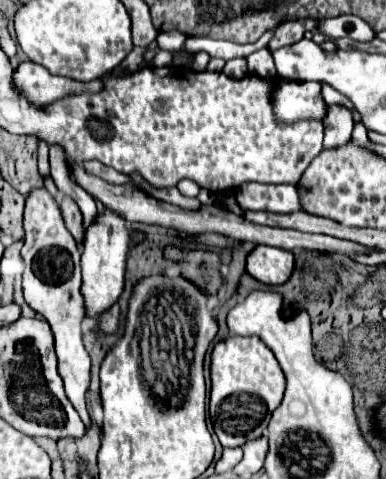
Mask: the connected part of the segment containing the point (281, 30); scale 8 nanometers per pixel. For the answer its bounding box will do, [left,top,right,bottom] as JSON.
[268,20,320,50]

